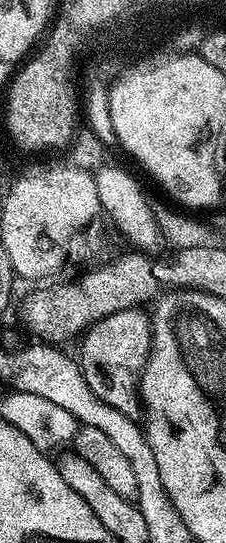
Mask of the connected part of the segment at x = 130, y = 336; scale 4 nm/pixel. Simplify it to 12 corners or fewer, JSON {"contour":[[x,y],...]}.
{"contour":[[138,307],[82,332],[89,389],[125,417],[141,415],[153,319]]}

